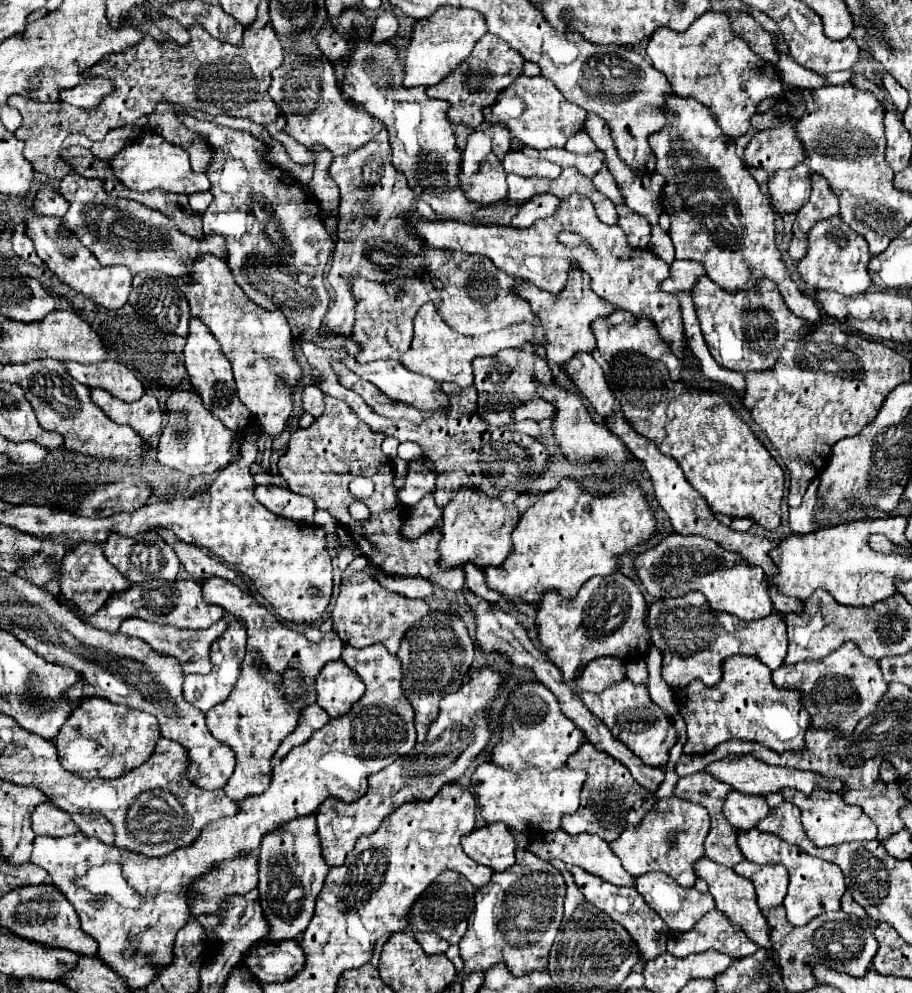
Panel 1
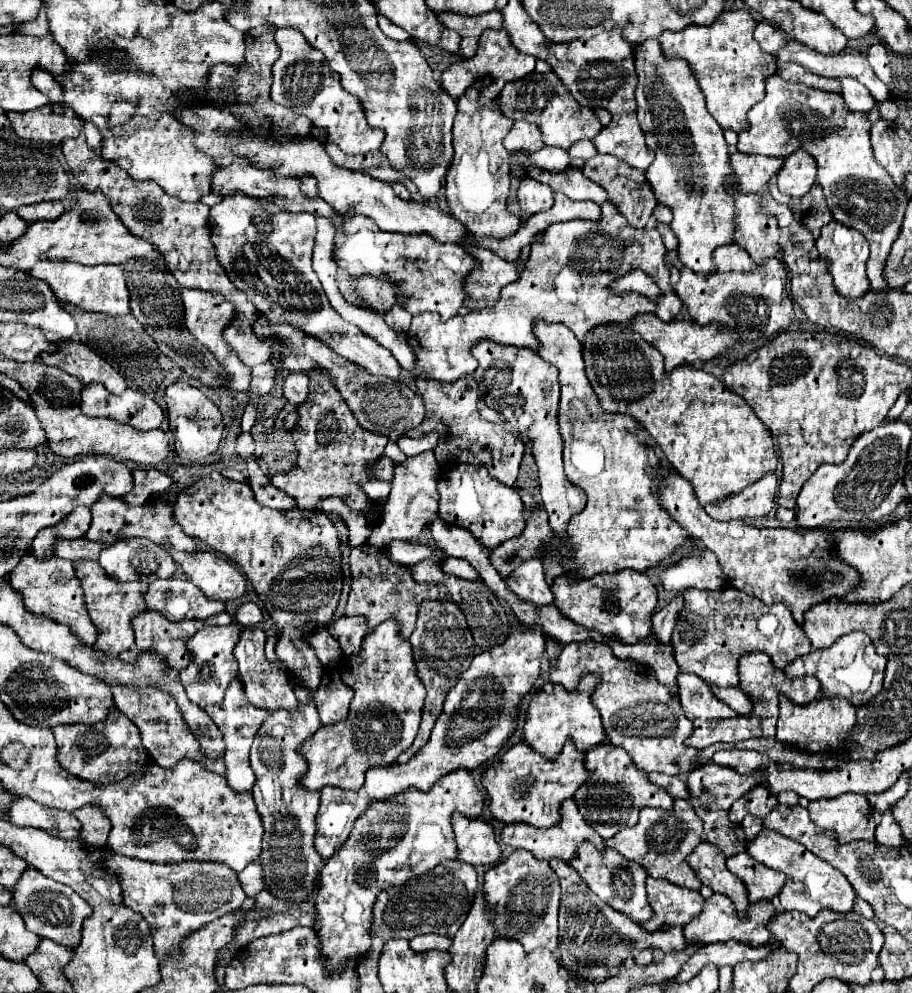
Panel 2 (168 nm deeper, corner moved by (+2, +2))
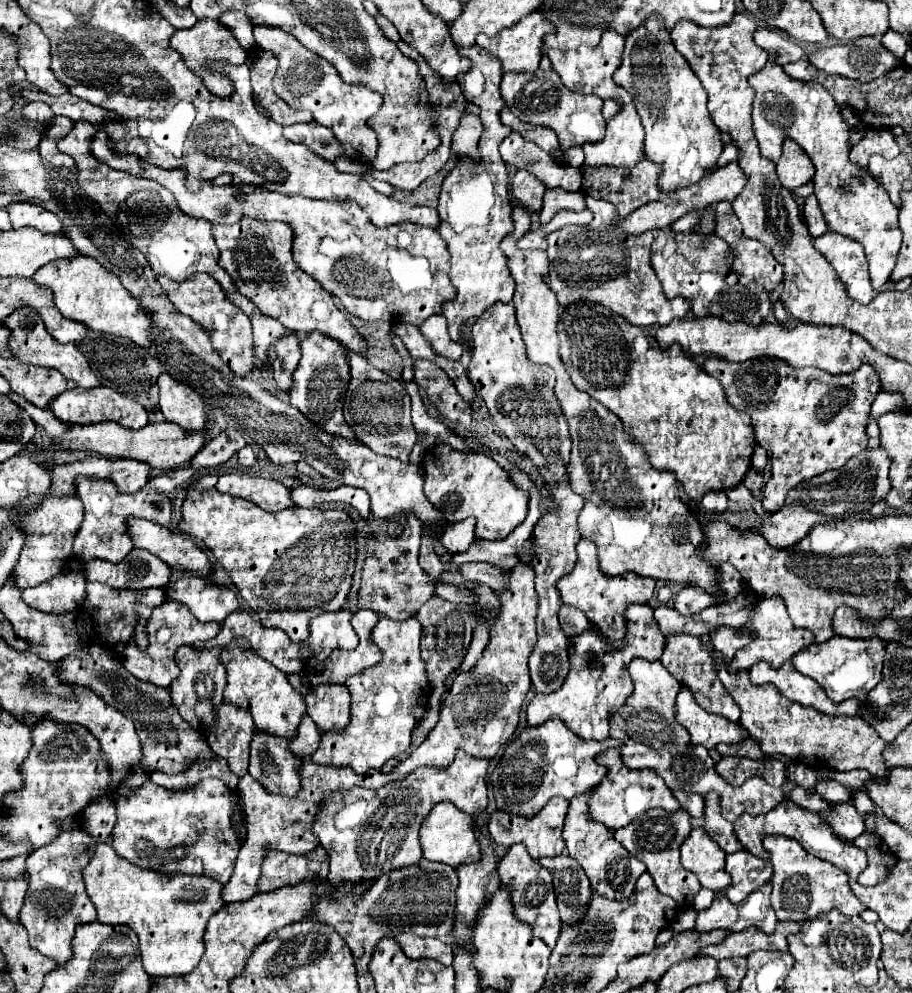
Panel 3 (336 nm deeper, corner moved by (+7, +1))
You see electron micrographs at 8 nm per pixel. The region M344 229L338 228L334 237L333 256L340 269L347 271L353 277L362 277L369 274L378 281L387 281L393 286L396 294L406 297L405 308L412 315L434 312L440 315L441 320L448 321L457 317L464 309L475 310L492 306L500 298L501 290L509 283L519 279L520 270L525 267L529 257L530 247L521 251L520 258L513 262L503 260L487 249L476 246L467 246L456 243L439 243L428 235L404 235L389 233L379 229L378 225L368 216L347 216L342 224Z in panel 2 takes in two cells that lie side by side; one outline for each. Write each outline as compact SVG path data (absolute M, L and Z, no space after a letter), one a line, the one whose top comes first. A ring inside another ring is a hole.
M347 216L342 224L344 229L338 228L334 237L333 256L340 269L347 271L353 277L362 277L369 274L378 281L387 281L393 286L396 294L406 297L405 308L412 315L419 313L434 312L440 315L441 320L448 321L457 317L465 309L467 292L465 279L472 274L473 269L478 267L479 262L473 255L466 251L464 245L456 243L439 243L428 235L404 235L401 233L389 233L379 229L378 225L368 216Z
M476 246L464 247L479 262L478 267L465 279L465 309L469 310L494 305L500 298L503 287L519 279L520 270L525 267L530 251L530 247L526 246L519 259L508 262L493 251Z

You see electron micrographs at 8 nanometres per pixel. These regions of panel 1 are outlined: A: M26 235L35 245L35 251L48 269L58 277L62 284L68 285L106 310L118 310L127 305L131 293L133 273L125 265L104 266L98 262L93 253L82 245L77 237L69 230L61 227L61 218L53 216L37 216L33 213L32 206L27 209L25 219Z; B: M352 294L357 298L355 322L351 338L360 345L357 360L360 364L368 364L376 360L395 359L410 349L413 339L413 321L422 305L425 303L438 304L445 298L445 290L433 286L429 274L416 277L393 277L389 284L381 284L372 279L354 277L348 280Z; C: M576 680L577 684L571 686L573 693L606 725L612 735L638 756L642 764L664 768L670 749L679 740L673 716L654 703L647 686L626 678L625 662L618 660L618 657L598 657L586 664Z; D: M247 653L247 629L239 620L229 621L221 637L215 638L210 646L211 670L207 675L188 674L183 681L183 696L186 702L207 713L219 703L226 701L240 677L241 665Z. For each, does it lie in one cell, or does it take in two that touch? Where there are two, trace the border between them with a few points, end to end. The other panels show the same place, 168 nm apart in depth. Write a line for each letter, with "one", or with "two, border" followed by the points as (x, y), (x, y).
A: one
B: one
C: two, border (625, 678), (623, 677), (600, 692), (583, 691), (577, 696)
D: one

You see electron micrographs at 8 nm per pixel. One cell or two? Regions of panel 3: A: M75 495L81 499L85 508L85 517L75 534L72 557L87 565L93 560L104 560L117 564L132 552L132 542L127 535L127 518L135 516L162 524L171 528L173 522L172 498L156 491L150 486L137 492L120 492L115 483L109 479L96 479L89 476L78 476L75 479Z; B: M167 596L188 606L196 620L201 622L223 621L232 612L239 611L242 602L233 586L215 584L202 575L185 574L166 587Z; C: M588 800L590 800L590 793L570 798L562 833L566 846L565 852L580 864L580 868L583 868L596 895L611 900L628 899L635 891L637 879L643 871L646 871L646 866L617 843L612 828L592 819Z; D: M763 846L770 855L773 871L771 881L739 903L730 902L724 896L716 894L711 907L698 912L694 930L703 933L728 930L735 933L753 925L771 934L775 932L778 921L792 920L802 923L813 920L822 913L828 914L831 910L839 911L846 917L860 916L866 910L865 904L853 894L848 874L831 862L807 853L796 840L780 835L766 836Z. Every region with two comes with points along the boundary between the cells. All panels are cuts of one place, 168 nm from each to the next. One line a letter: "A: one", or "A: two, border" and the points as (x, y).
A: one
B: one
C: one
D: two, border (771, 881), (769, 900), (778, 920)

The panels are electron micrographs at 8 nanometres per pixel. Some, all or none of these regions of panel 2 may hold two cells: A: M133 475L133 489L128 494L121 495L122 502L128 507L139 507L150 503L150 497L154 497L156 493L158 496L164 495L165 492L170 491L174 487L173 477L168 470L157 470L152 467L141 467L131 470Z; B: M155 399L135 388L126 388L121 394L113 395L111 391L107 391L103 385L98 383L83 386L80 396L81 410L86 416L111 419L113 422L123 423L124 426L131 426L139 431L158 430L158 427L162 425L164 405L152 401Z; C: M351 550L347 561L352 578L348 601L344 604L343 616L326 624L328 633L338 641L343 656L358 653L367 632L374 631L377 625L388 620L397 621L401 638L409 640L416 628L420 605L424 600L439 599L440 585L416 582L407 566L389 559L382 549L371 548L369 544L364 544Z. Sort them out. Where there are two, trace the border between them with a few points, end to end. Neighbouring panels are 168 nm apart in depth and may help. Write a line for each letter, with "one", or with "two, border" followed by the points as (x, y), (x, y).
A: one
B: one
C: two, border (343, 616), (358, 615), (364, 620), (367, 631)

